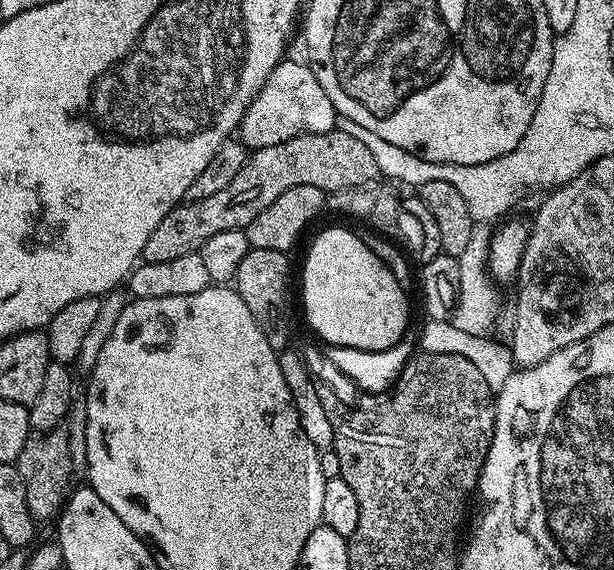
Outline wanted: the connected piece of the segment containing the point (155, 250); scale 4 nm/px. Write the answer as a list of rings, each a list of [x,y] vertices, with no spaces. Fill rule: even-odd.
[[[333,130],[326,134],[302,134],[278,146],[257,148],[249,155],[246,166],[238,170],[238,175],[230,186],[218,190],[211,198],[181,202],[172,209],[158,226],[144,247],[143,263],[170,262],[170,258],[182,258],[182,254],[199,252],[206,238],[222,234],[222,230],[243,230],[248,227],[282,190],[290,186],[318,186],[326,194],[348,187],[361,187],[373,183],[381,175],[378,162],[366,150],[363,142],[351,131]]]

